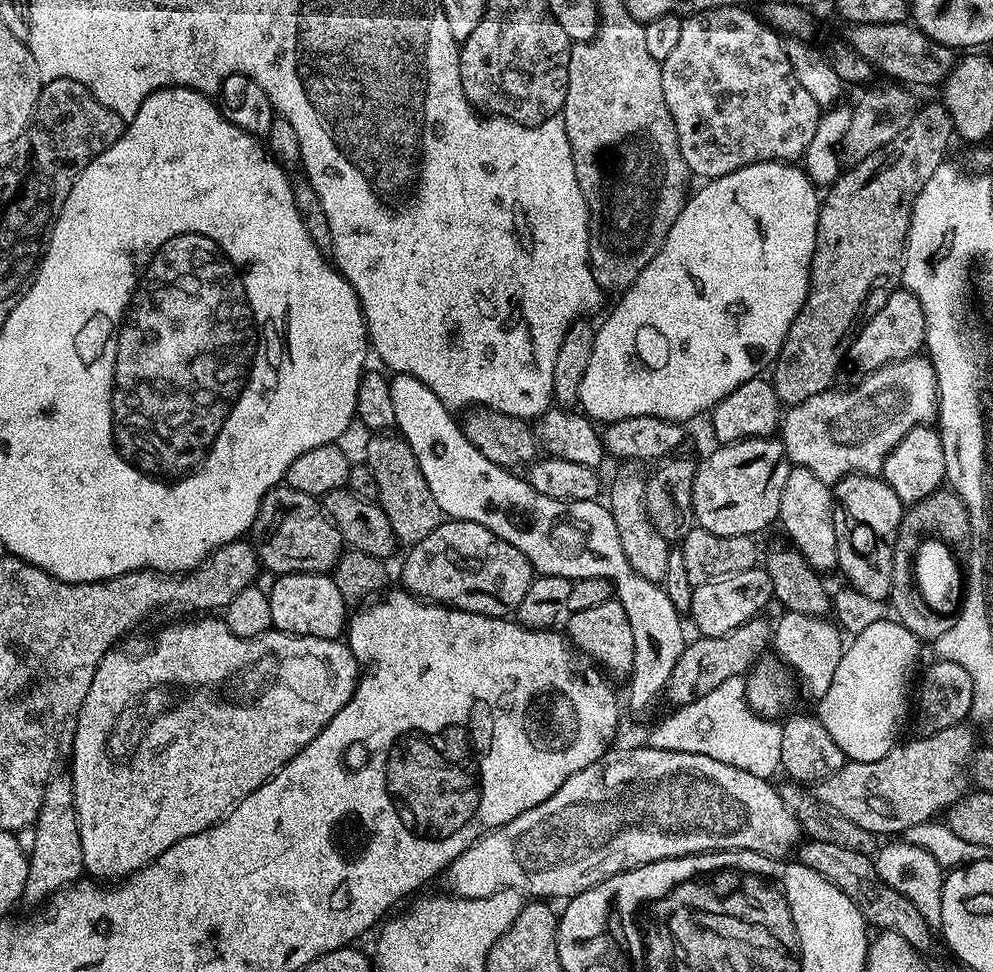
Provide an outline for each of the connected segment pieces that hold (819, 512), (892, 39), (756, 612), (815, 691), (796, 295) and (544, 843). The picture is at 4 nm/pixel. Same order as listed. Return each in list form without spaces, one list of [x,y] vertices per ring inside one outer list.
[[[789,467],[788,477],[786,478],[786,486],[782,489],[782,506],[780,507],[779,523],[784,523],[784,532],[789,536],[791,547],[800,553],[810,568],[816,570],[820,574],[827,574],[836,568],[836,559],[838,558],[838,538],[834,534],[834,492],[826,483],[822,482],[822,478],[818,478],[818,474],[810,474],[810,470]]]
[[[911,23],[902,24],[857,24],[847,29],[847,43],[862,58],[872,64],[877,73],[885,72],[885,77],[905,86],[916,84],[943,85],[945,78],[956,65],[957,53],[953,49],[934,42],[925,32]]]
[[[757,566],[750,570],[742,570],[742,574],[734,574],[722,578],[718,582],[706,582],[702,586],[693,588],[693,597],[687,615],[692,618],[695,630],[701,636],[725,636],[742,622],[750,622],[761,615],[760,612],[768,603],[773,603],[770,575],[764,566]]]
[[[785,611],[782,616],[784,617],[780,621],[775,621],[771,647],[774,652],[776,648],[775,655],[791,669],[794,676],[796,671],[795,679],[798,681],[799,691],[801,688],[806,695],[813,696],[813,701],[819,702],[826,694],[826,690],[830,690],[834,670],[838,670],[838,662],[846,647],[845,641],[840,641],[841,629],[824,616],[789,611]]]
[[[767,160],[746,166],[742,170],[734,170],[717,180],[701,183],[701,188],[691,193],[684,204],[682,214],[670,226],[670,234],[666,234],[666,242],[662,242],[662,250],[654,254],[650,266],[638,274],[638,278],[628,288],[625,288],[620,300],[612,308],[612,313],[596,328],[594,338],[594,354],[590,354],[590,362],[586,365],[586,374],[582,374],[579,407],[583,415],[593,422],[611,422],[622,418],[638,418],[653,416],[663,420],[689,422],[695,416],[707,413],[730,390],[742,386],[742,382],[750,382],[761,375],[760,372],[775,361],[784,345],[786,334],[798,318],[802,306],[808,297],[808,279],[812,269],[812,259],[816,249],[816,231],[818,230],[818,214],[820,213],[821,193],[817,185],[804,171],[803,167],[783,160]]]
[[[647,746],[618,748],[602,754],[602,758],[598,758],[598,762],[590,762],[590,766],[586,766],[586,770],[578,770],[578,774],[570,774],[570,778],[566,778],[566,782],[562,782],[560,789],[550,798],[546,798],[546,802],[518,814],[518,818],[506,822],[501,828],[487,832],[479,840],[474,841],[466,851],[458,854],[458,858],[454,858],[454,862],[449,864],[446,869],[449,888],[447,891],[453,897],[462,900],[486,898],[507,888],[515,892],[523,892],[528,898],[552,898],[548,896],[571,898],[598,886],[602,881],[608,880],[612,876],[634,870],[639,864],[653,864],[656,860],[669,860],[675,856],[697,856],[700,852],[753,852],[773,858],[784,858],[801,843],[802,833],[800,824],[796,821],[796,815],[786,806],[786,802],[779,794],[777,785],[768,784],[772,782],[769,782],[765,777],[755,776],[746,770],[738,770],[738,766],[718,762],[718,758],[710,758],[706,754],[698,754],[697,752],[671,752],[670,750]]]

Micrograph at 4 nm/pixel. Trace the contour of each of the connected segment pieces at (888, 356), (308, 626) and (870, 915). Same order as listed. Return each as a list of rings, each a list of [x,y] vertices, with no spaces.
[[[897,290],[890,294],[890,298],[886,298],[886,302],[879,310],[874,313],[864,323],[863,328],[856,334],[856,340],[849,346],[846,353],[847,359],[852,360],[852,364],[856,368],[861,368],[861,373],[867,374],[886,366],[893,360],[905,360],[911,356],[917,355],[924,348],[924,335],[926,334],[926,318],[922,314],[922,306],[918,302],[918,298],[913,292],[907,290]]]
[[[291,572],[285,576],[276,576],[273,581],[272,588],[267,589],[267,594],[272,628],[275,631],[285,632],[291,636],[313,636],[327,640],[340,640],[345,635],[346,625],[350,619],[350,608],[344,603],[342,594],[338,594],[338,586],[331,575],[323,572],[318,574]]]
[[[805,839],[795,849],[794,856],[802,866],[822,874],[826,882],[834,882],[834,886],[838,886],[838,890],[842,890],[842,894],[846,894],[846,898],[850,898],[854,906],[858,906],[865,921],[873,929],[897,932],[913,946],[920,945],[926,921],[905,896],[900,896],[893,888],[880,881],[876,872],[876,861],[869,853],[846,850],[846,846],[834,846],[834,842]]]

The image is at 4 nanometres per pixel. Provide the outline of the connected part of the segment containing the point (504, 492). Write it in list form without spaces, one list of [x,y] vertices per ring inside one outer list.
[[[402,376],[391,377],[392,401],[394,402],[394,418],[399,435],[414,450],[414,458],[418,458],[418,466],[426,478],[426,486],[430,486],[430,494],[434,494],[434,502],[438,502],[441,513],[449,520],[465,520],[478,522],[478,526],[486,526],[490,534],[498,534],[510,546],[522,550],[532,564],[533,573],[541,576],[557,576],[567,580],[582,578],[606,578],[611,580],[615,599],[623,604],[626,618],[630,618],[630,626],[634,630],[634,662],[627,677],[628,704],[636,712],[644,712],[659,696],[665,695],[670,674],[674,671],[674,662],[682,654],[686,643],[682,613],[674,608],[663,586],[642,578],[626,562],[626,554],[622,554],[622,538],[618,538],[618,526],[614,526],[612,511],[607,503],[599,499],[582,502],[562,502],[558,498],[546,498],[546,494],[538,494],[534,486],[528,484],[523,475],[498,466],[473,446],[464,433],[461,421],[455,420],[453,413],[418,378]]]

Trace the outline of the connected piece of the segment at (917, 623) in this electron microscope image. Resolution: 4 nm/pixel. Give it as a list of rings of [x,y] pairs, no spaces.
[[[941,490],[922,498],[922,502],[911,505],[905,511],[900,523],[900,533],[896,536],[894,546],[894,566],[892,567],[892,594],[890,608],[895,619],[910,634],[914,634],[921,642],[935,642],[939,636],[950,630],[953,621],[949,617],[938,614],[926,606],[926,602],[916,590],[914,583],[914,557],[920,547],[922,538],[935,538],[944,541],[953,552],[967,554],[972,551],[972,527],[970,514],[959,496],[951,490]]]

